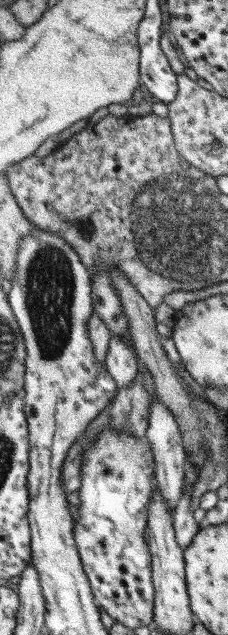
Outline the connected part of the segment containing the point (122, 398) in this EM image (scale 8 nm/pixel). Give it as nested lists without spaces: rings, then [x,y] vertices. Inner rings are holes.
[[[138,374],[136,379],[119,389],[112,405],[111,424],[114,429],[126,429],[132,435],[147,435],[150,421],[150,408],[154,397],[150,395],[144,377]]]

